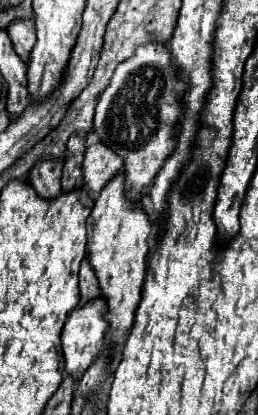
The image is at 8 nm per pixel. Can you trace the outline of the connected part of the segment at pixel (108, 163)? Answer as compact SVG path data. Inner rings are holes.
M99 141L91 143L85 151L83 161L83 177L87 189L97 195L117 173L121 173L123 161L109 147L99 145Z

